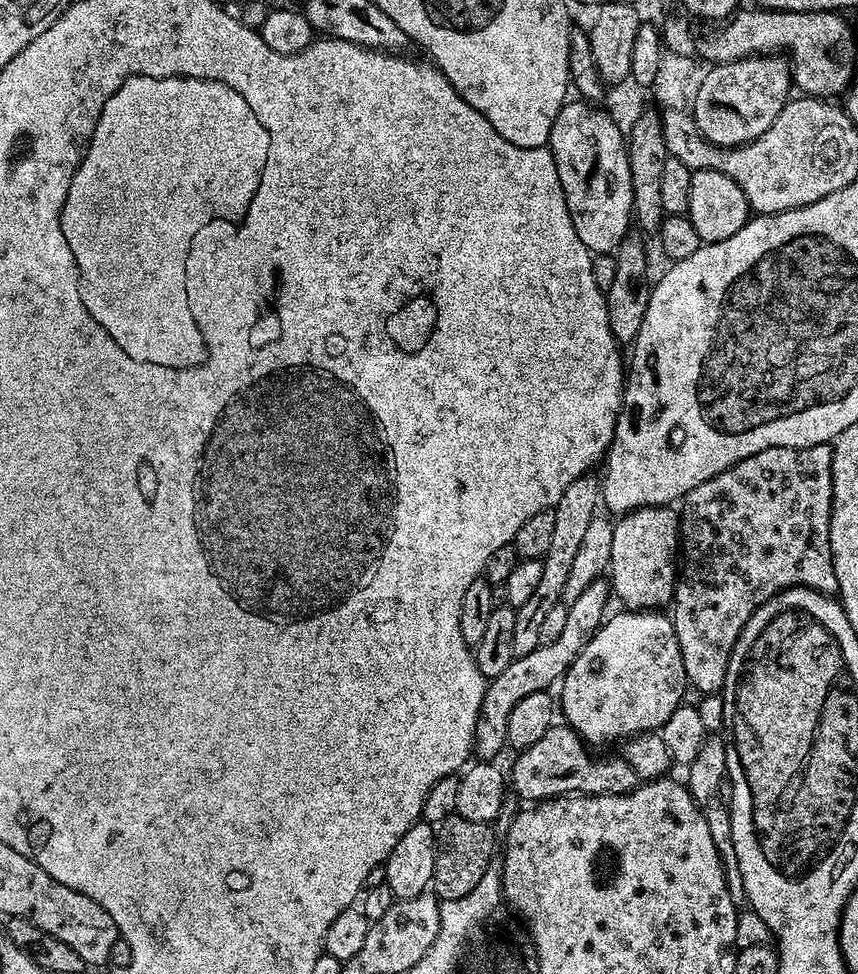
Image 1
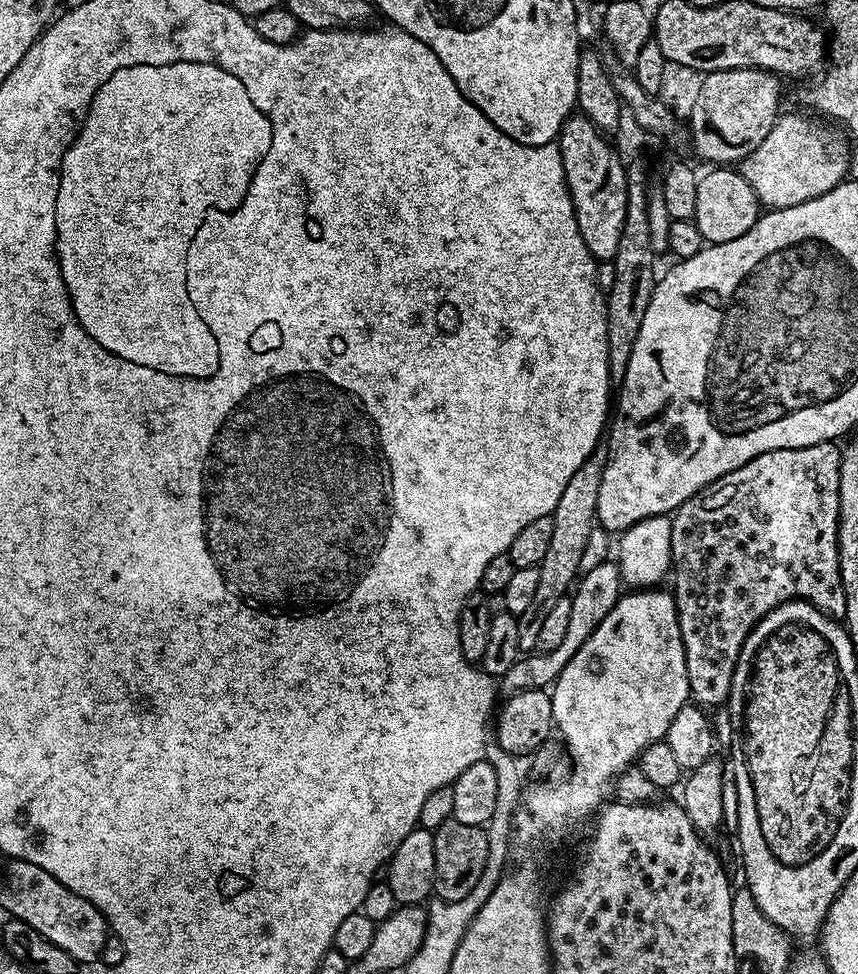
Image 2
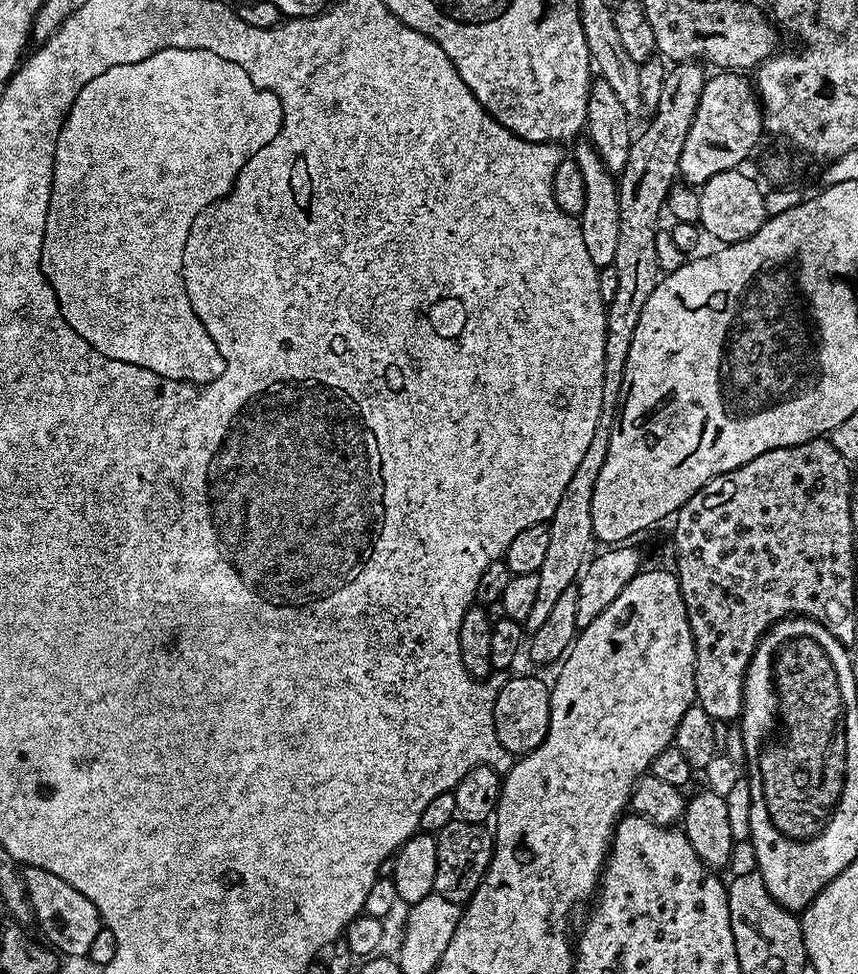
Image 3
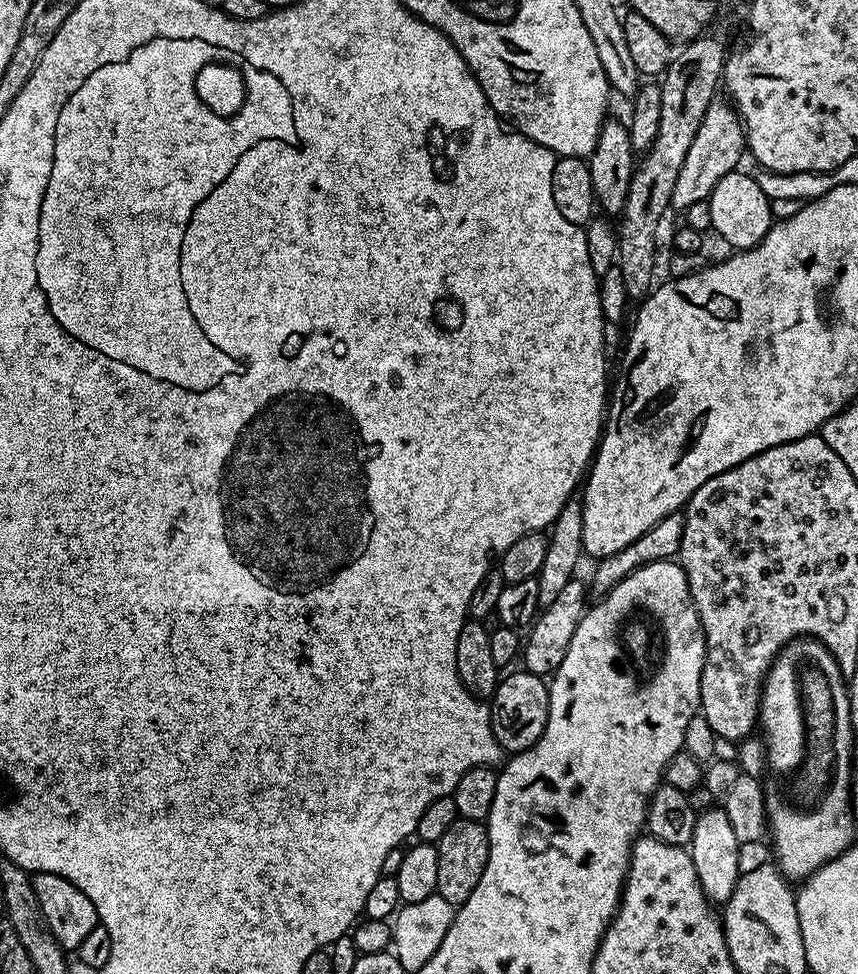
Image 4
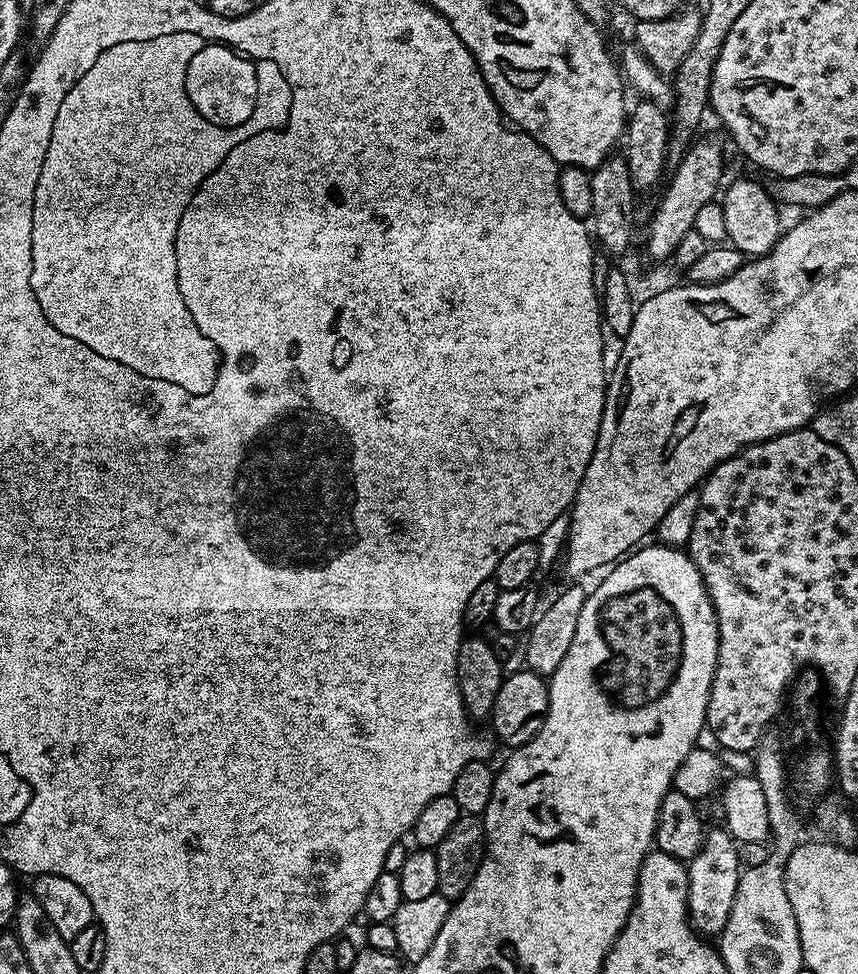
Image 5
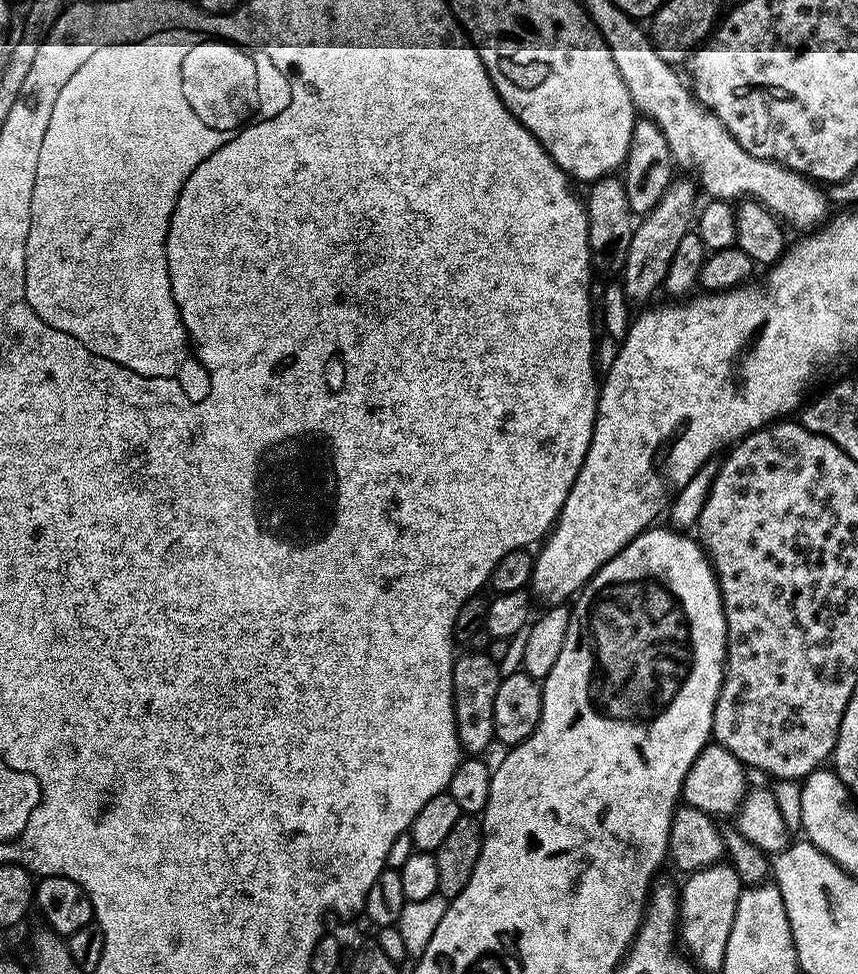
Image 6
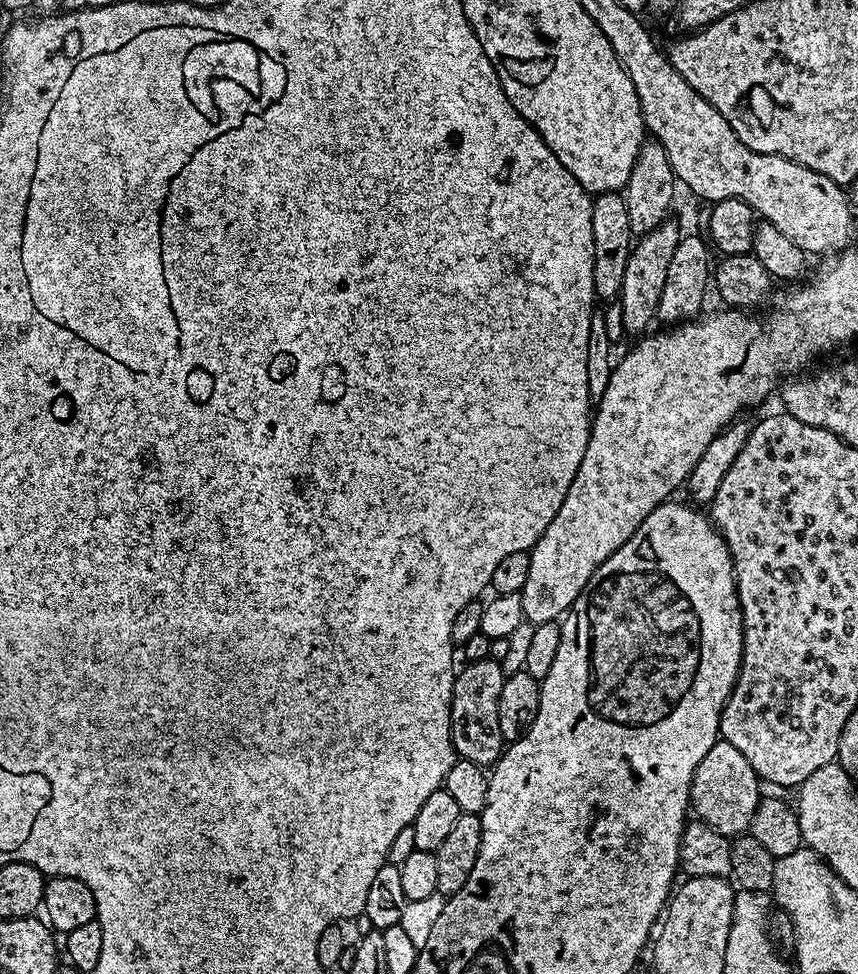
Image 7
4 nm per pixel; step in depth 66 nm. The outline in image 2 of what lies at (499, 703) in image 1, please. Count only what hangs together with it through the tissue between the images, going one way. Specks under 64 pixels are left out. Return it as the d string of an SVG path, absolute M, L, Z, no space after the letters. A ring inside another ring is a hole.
M609 558L602 561L589 572L584 572L577 579L574 591L571 593L572 605L570 606L570 630L566 630L566 638L562 638L562 646L558 650L550 650L539 654L528 654L516 661L510 670L502 677L502 688L505 693L511 694L522 690L534 690L535 688L547 689L556 683L562 674L566 662L578 654L580 647L598 630L602 618L614 610L614 606L622 595L622 577L620 575L620 565L615 559Z

